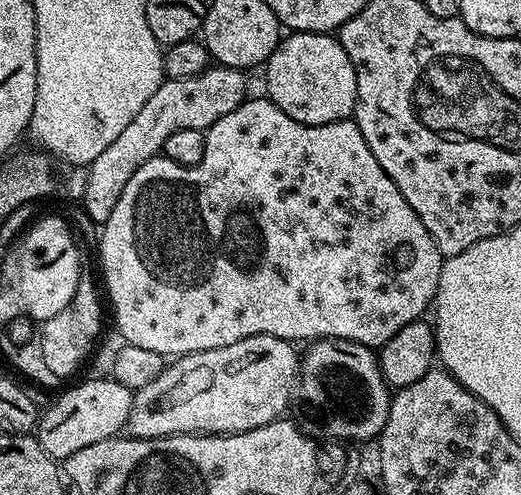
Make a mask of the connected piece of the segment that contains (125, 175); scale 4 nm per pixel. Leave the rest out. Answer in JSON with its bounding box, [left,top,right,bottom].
[82,66,249,226]

